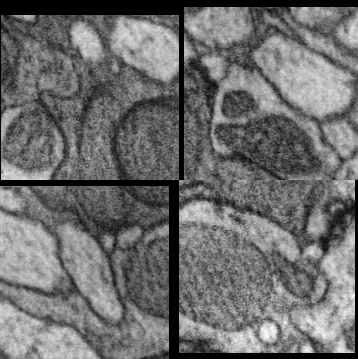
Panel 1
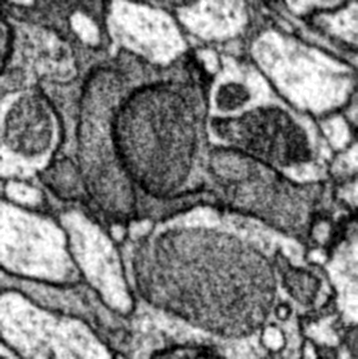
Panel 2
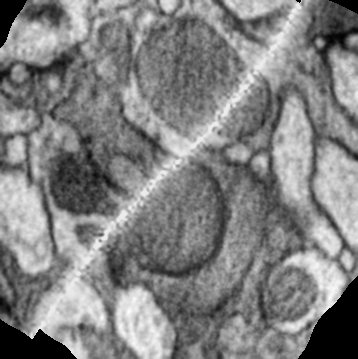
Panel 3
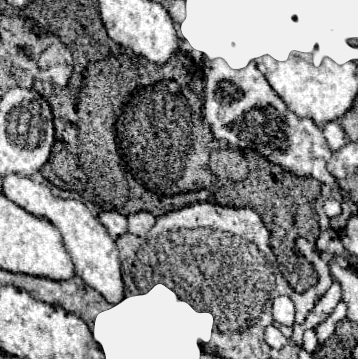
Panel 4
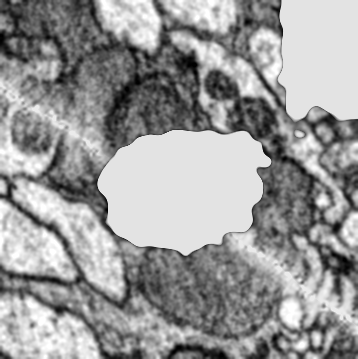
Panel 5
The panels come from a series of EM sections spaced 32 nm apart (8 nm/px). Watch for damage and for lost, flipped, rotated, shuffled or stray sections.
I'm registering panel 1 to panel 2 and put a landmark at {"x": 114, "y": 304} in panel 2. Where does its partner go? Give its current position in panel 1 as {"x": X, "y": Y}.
{"x": 103, "y": 310}

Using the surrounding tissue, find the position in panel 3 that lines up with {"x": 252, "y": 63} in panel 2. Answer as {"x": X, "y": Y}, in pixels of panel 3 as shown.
{"x": 57, "y": 252}

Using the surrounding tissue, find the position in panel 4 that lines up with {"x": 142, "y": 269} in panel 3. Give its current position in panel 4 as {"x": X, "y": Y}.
{"x": 170, "y": 78}

